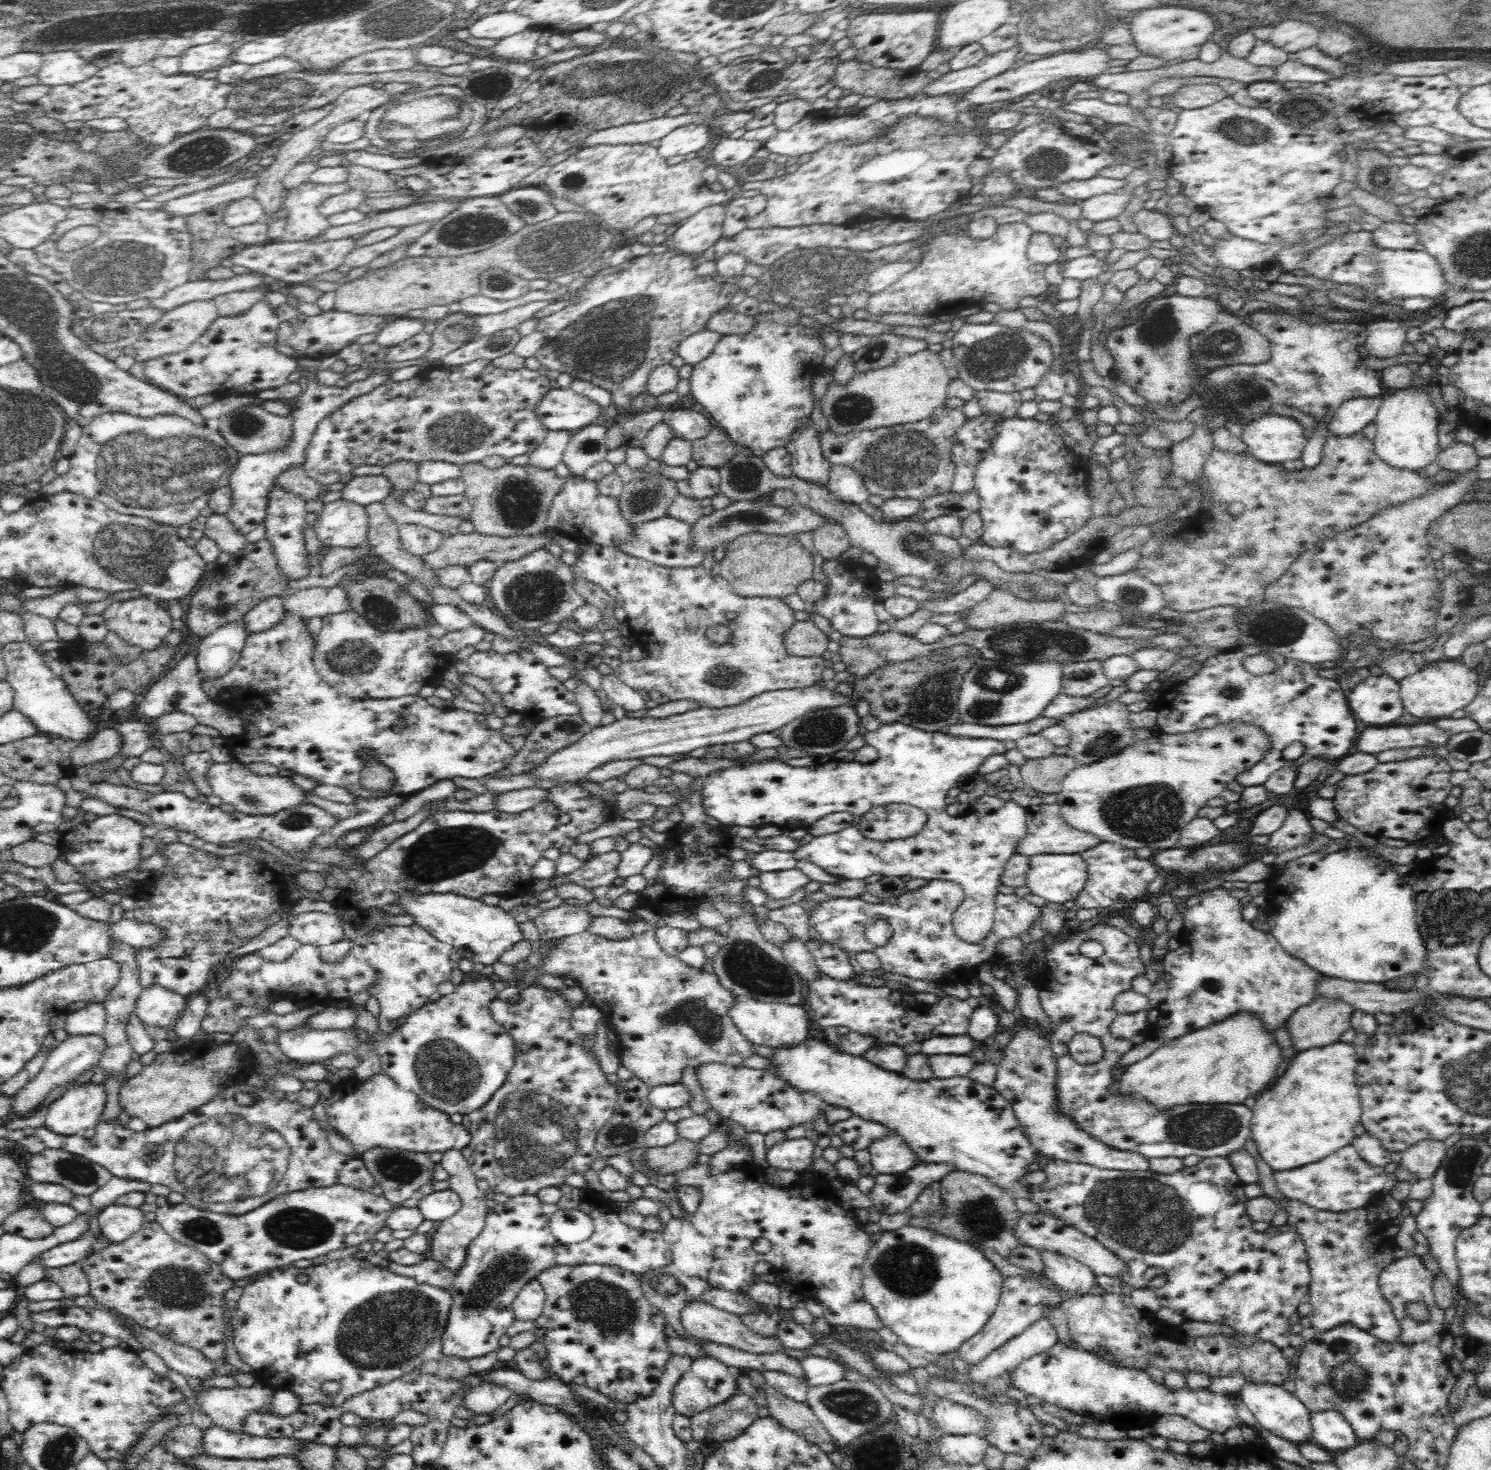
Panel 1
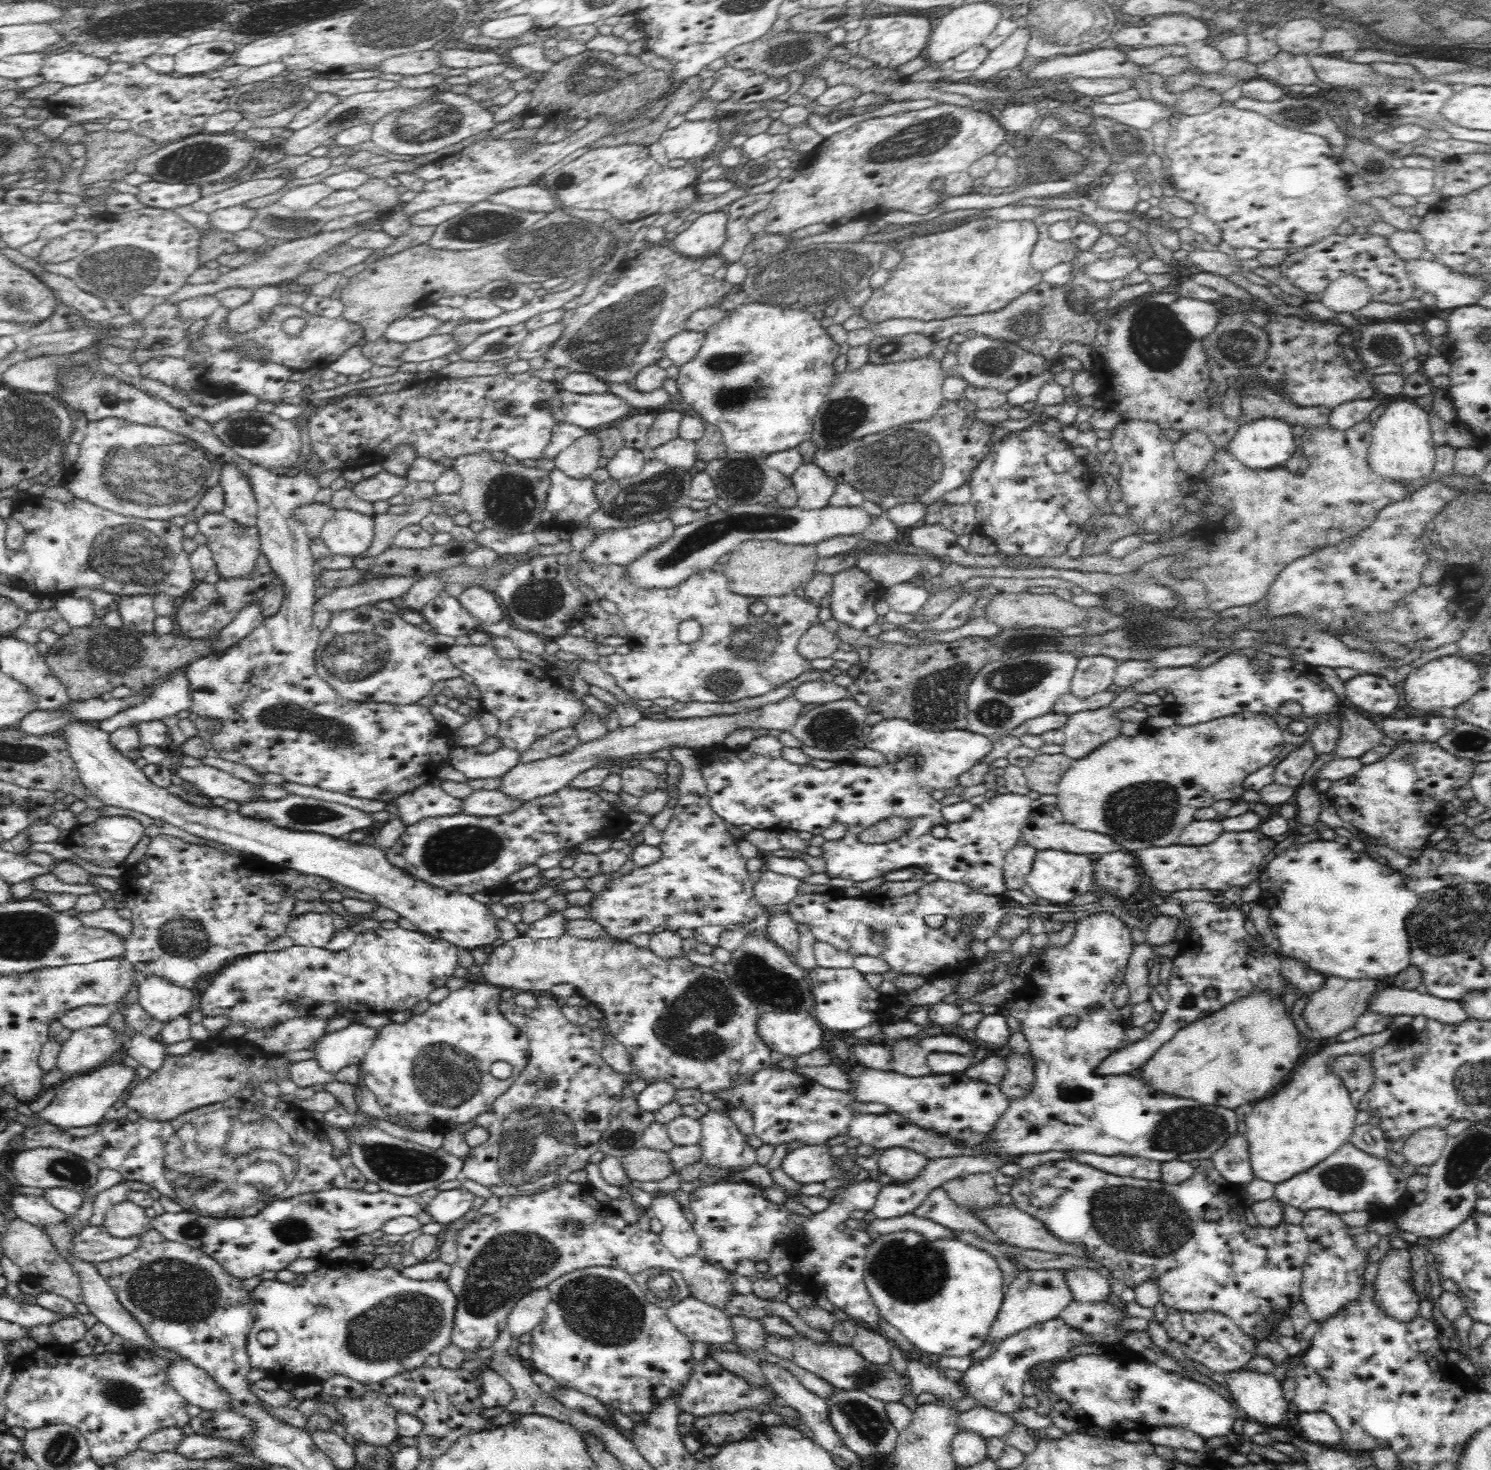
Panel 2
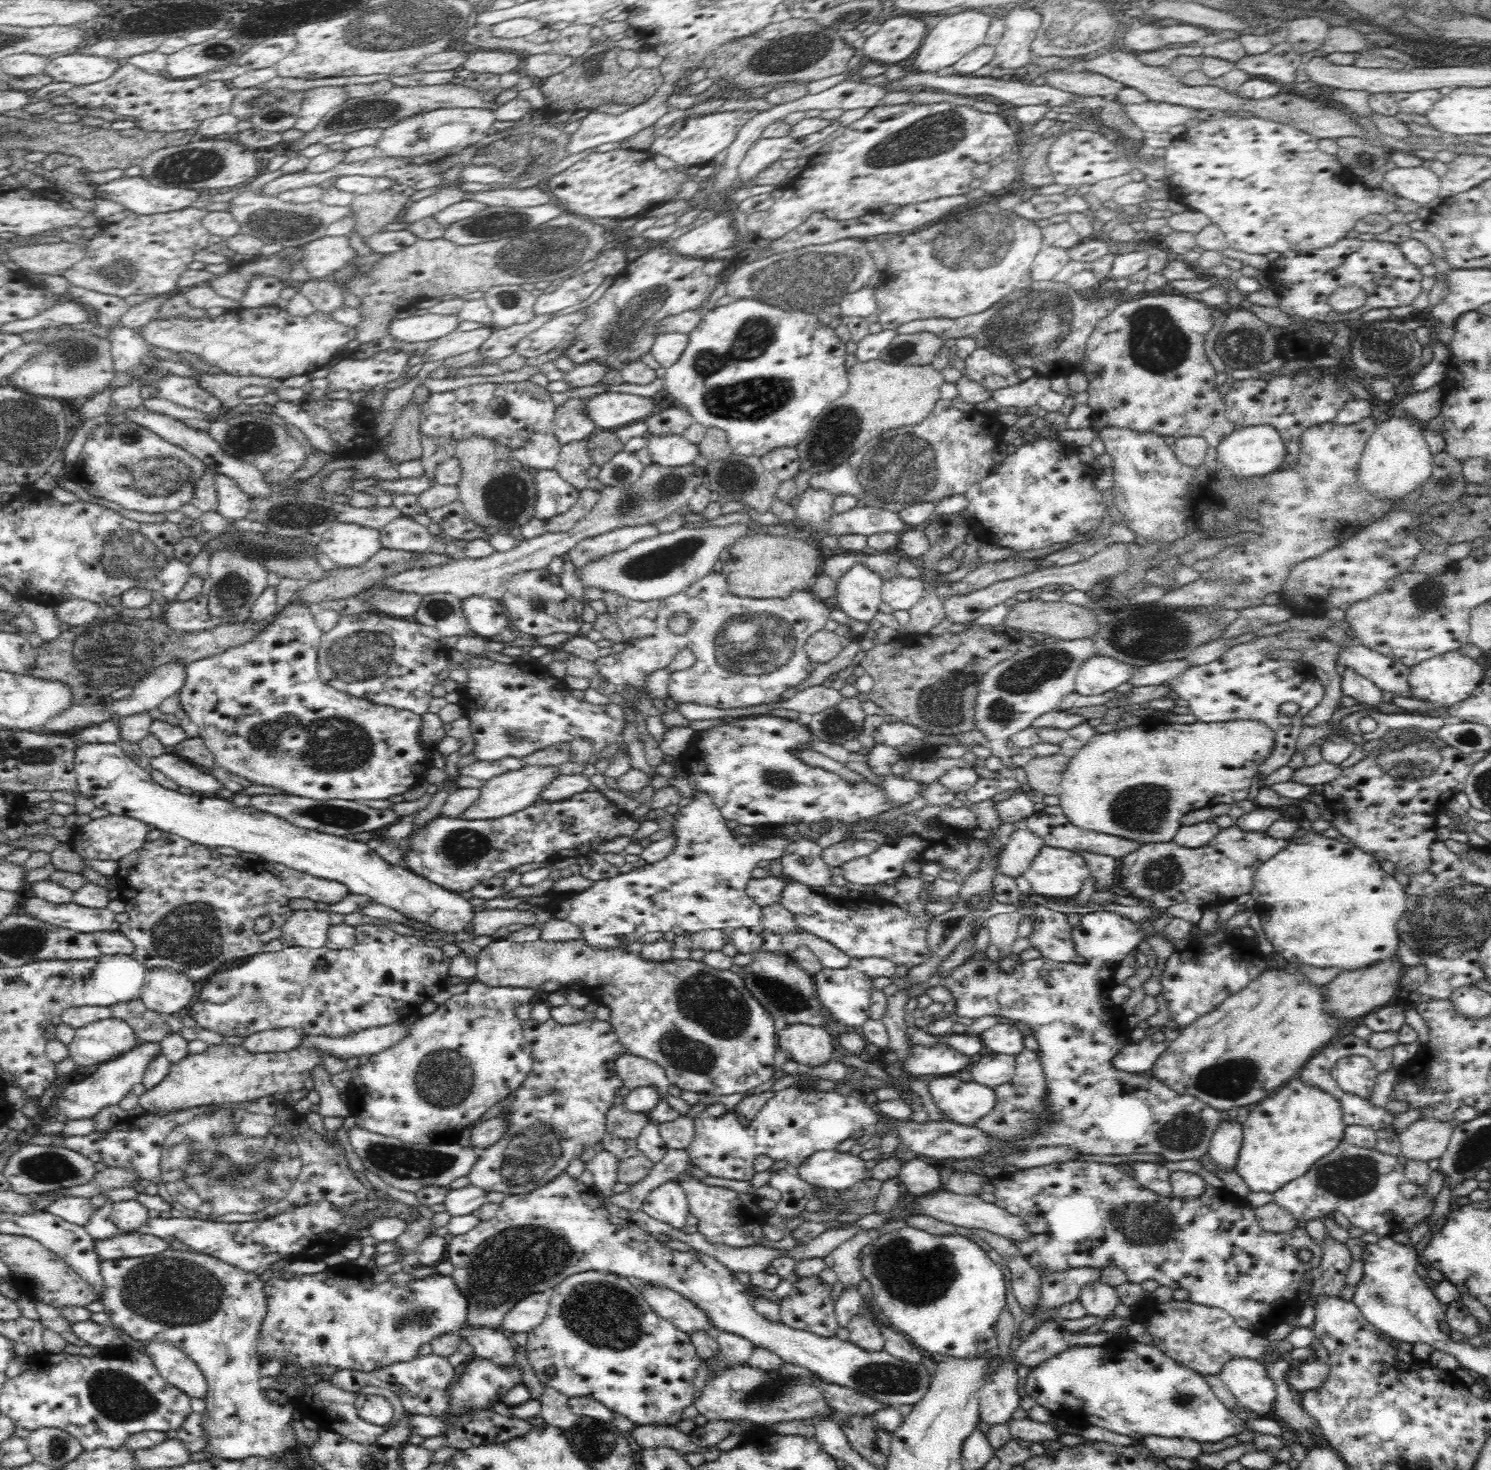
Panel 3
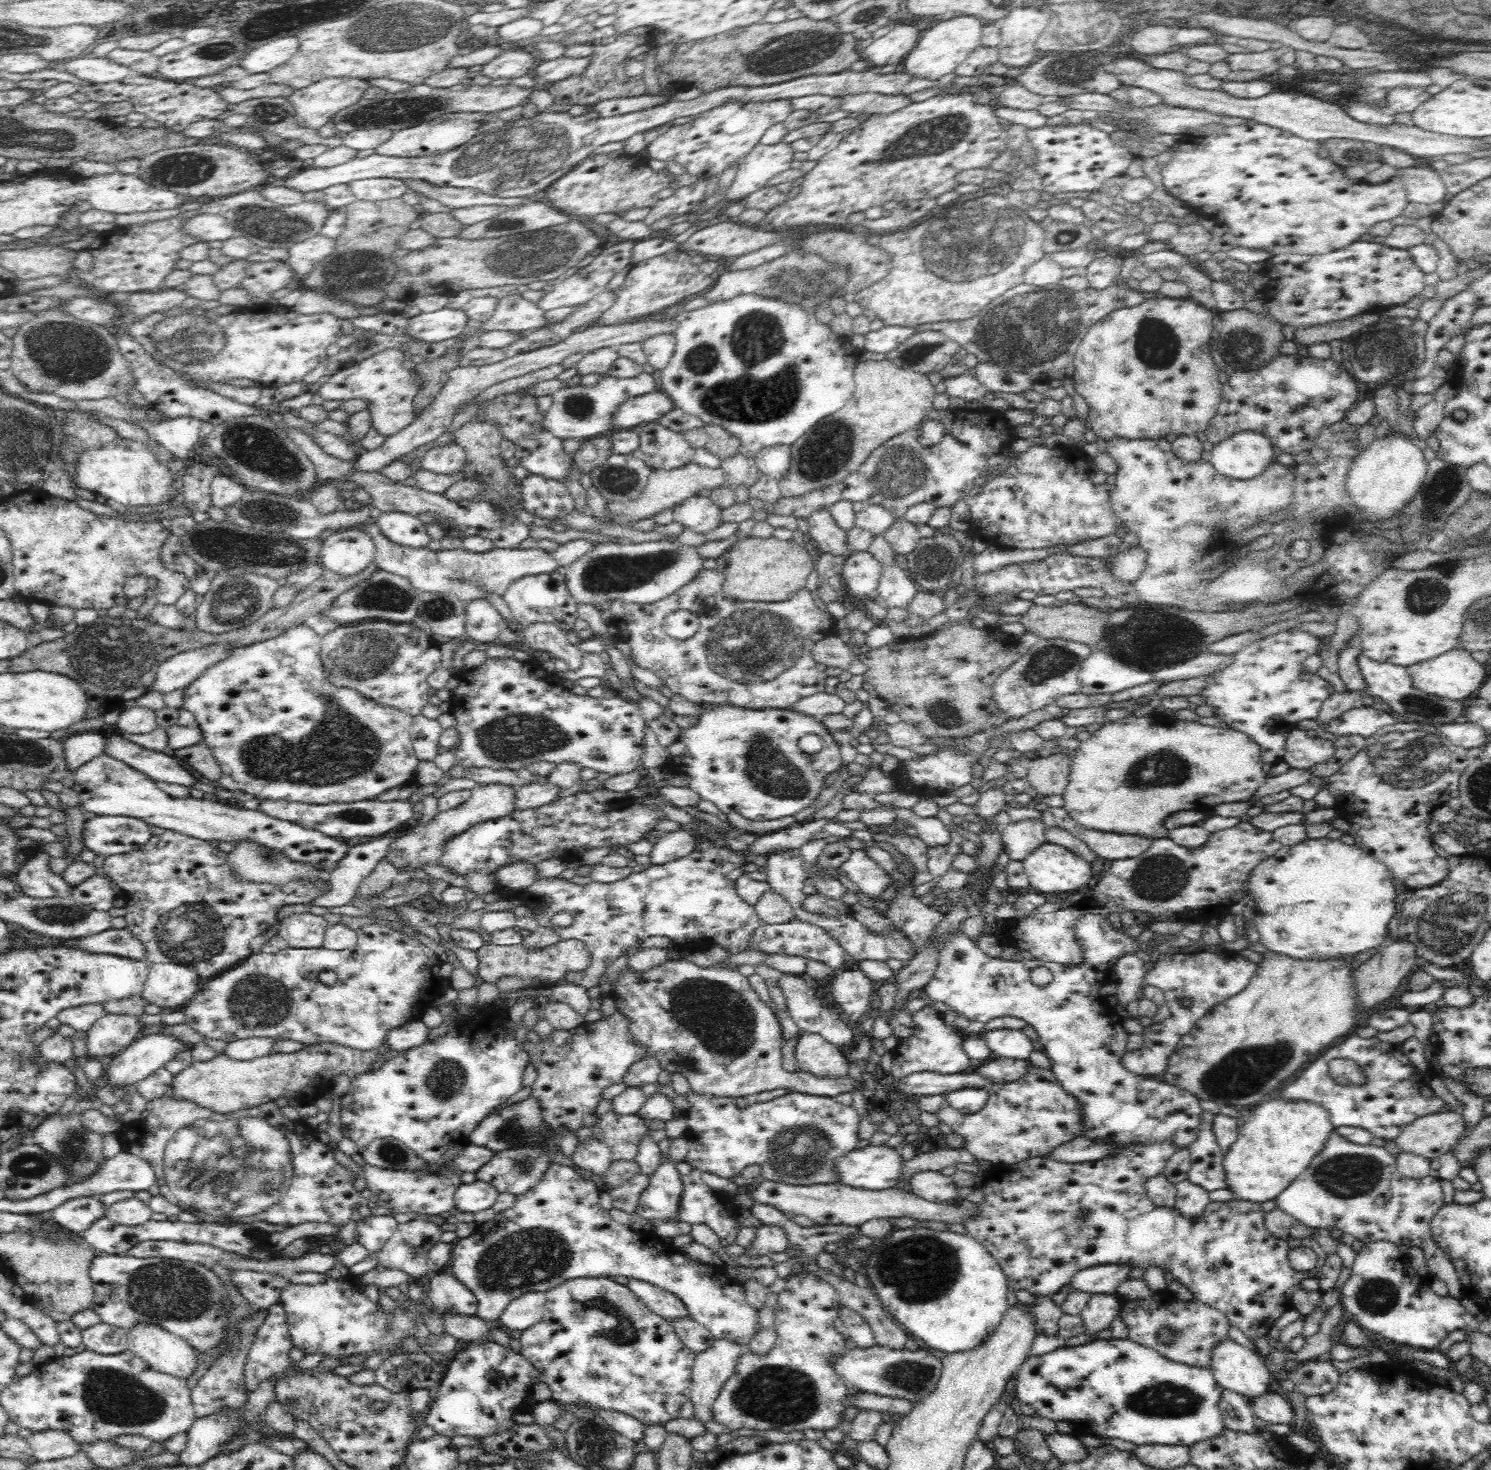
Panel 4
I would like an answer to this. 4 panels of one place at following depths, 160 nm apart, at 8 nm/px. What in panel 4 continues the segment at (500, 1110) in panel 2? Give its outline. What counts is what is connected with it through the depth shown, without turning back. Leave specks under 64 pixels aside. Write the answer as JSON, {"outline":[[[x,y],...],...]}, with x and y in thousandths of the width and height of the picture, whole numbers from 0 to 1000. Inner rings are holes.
{"outline":[[[416,688],[406,691],[398,697],[382,701],[372,701],[368,708],[364,708],[359,702],[353,705],[351,714],[357,721],[360,733],[356,739],[356,746],[363,752],[366,765],[377,773],[380,769],[396,767],[401,762],[398,755],[405,740],[416,737],[423,725],[435,719],[436,715],[423,705],[423,695]],[[362,780],[338,782],[320,796],[320,802],[329,805],[337,812],[347,814],[364,801],[368,792],[368,787]]]}

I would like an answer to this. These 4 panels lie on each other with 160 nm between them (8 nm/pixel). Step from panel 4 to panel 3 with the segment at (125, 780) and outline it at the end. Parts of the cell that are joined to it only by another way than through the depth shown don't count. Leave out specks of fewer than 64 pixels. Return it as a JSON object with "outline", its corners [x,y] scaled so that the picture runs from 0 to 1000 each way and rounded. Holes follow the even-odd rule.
{"outline":[[[59,506],[54,507],[50,510],[50,520],[49,522],[52,532],[52,537],[55,542],[63,546],[64,550],[68,550],[76,554],[87,555],[87,556],[97,559],[99,562],[107,563],[109,566],[115,567],[127,573],[137,575],[137,576],[153,576],[159,580],[169,580],[173,581],[176,585],[181,587],[186,587],[195,591],[201,593],[207,593],[212,597],[224,599],[231,601],[236,608],[247,610],[251,614],[261,616],[269,620],[274,624],[278,624],[280,627],[284,627],[290,631],[294,631],[294,634],[309,634],[311,630],[317,628],[319,620],[317,616],[307,607],[296,604],[284,597],[280,596],[276,593],[271,591],[269,588],[262,588],[258,587],[252,578],[249,578],[244,573],[232,571],[227,569],[215,567],[211,565],[199,563],[192,558],[188,558],[180,552],[172,551],[168,548],[161,549],[154,546],[154,544],[148,544],[147,541],[137,541],[134,539],[128,541],[117,539],[105,533],[101,529],[100,523],[96,523],[90,519],[77,506]]]}

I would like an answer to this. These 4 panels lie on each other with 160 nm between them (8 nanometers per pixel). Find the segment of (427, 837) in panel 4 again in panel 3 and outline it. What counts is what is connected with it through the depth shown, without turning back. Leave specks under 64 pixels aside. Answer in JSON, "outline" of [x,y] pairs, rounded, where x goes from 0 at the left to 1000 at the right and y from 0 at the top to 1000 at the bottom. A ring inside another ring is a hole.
{"outline":[[[355,521],[345,524],[339,525],[337,527],[332,528],[325,531],[321,537],[321,541],[317,548],[314,548],[311,552],[309,552],[304,557],[309,558],[330,558],[343,554],[351,551],[353,548],[361,544],[362,539],[368,535],[369,531],[373,529],[374,521]]]}

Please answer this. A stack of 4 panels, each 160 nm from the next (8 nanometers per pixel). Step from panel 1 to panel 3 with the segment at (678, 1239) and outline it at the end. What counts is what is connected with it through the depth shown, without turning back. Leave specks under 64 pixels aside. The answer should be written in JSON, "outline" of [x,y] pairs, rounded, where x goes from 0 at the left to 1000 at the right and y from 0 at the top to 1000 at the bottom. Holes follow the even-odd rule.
{"outline":[[[453,802],[448,803],[437,810],[430,820],[430,823],[436,829],[457,837],[460,833],[461,820],[460,812]]]}

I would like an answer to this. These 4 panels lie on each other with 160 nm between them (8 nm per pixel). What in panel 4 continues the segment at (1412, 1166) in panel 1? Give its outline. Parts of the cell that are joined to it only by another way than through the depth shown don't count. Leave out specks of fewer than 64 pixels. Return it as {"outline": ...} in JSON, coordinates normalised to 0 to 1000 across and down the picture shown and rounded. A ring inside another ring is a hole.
{"outline":[[[970,755],[948,762],[936,777],[940,784],[957,788],[964,788],[973,784],[983,769],[982,760],[977,756]]]}

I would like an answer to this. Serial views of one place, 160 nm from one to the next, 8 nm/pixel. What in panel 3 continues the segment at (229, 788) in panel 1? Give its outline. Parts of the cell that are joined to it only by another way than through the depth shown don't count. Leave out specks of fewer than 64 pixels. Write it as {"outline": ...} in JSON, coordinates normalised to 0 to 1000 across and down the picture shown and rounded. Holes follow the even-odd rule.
{"outline":[[[107,513],[105,516],[100,516],[99,523],[106,523],[107,526],[117,531],[119,535],[129,537],[130,539],[137,541],[146,541],[146,537],[149,537],[149,533],[141,527],[137,527],[134,522],[128,521],[118,513]]]}

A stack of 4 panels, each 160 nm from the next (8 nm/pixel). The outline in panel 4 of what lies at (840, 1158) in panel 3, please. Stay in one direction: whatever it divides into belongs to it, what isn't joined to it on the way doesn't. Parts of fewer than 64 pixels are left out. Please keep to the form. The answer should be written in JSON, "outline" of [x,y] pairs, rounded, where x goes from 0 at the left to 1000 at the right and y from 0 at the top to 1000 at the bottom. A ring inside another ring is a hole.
{"outline":[[[594,778],[573,781],[561,790],[563,804],[573,808],[591,810],[604,807],[606,789],[604,783]]]}

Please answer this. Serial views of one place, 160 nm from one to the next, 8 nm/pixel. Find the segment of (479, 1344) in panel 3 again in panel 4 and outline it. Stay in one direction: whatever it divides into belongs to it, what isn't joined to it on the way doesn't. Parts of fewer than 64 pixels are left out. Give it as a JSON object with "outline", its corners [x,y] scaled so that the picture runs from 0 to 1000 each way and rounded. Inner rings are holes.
{"outline":[[[298,893],[295,897],[296,897],[298,906],[305,911],[319,913],[319,912],[322,912],[325,909],[328,910],[328,899],[323,898],[320,895]]]}

